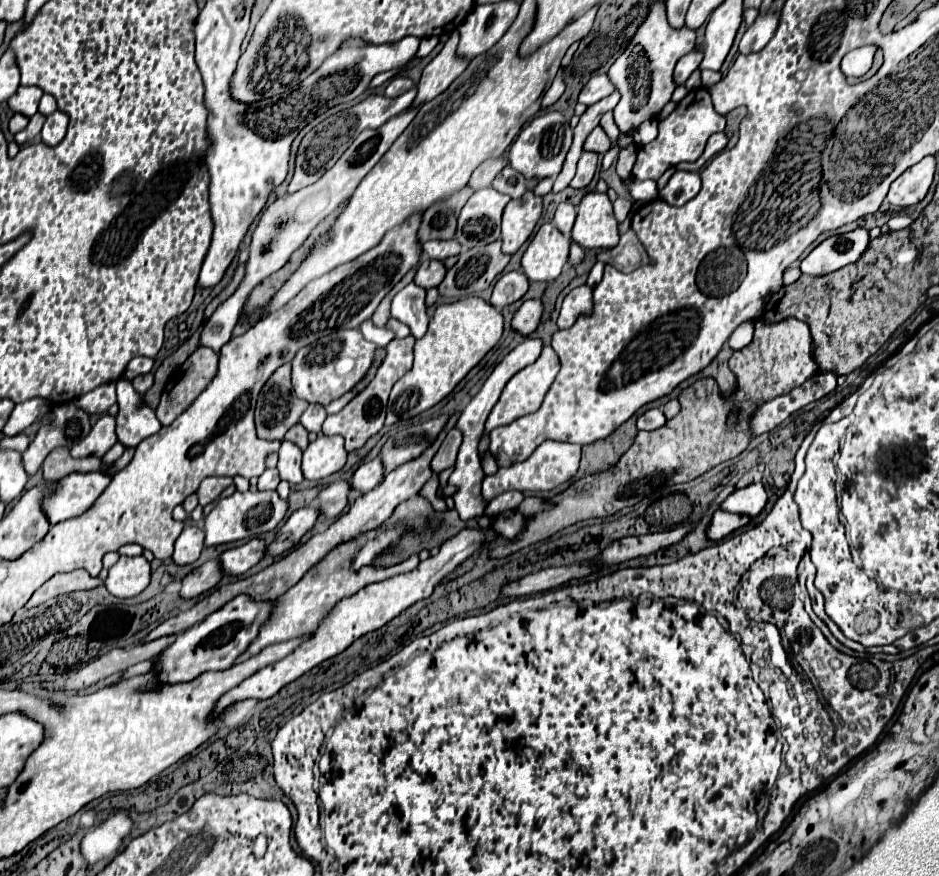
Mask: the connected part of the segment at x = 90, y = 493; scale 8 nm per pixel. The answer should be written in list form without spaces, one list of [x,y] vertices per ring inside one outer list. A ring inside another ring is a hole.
[[[106,472],[68,474],[68,478],[62,478],[60,486],[56,486],[56,490],[48,498],[44,498],[42,508],[50,524],[84,514],[104,492],[110,480],[112,476]]]

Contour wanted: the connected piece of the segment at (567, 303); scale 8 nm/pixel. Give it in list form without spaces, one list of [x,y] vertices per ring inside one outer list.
[[[578,286],[574,288],[562,302],[562,307],[557,320],[560,329],[573,326],[580,314],[588,314],[592,310],[592,288],[590,286]]]

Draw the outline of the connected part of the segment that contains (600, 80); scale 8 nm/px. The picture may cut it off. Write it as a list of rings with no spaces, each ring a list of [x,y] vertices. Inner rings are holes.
[[[596,74],[594,78],[590,78],[590,82],[584,86],[584,90],[580,92],[578,102],[592,106],[594,102],[610,96],[614,92],[614,84],[608,80],[606,74]]]

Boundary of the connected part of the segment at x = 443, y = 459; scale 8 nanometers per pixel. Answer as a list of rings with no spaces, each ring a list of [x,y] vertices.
[[[452,428],[452,430],[446,434],[440,450],[436,452],[436,456],[434,456],[434,460],[432,460],[432,470],[434,470],[434,472],[440,472],[440,470],[446,470],[446,468],[454,466],[460,444],[462,444],[462,434],[460,434],[458,428]]]

